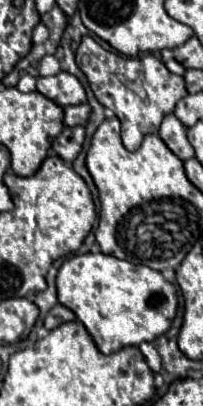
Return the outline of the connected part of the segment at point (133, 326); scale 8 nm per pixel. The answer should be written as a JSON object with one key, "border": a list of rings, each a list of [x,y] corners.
{"border":[[[79,254],[67,258],[57,272],[59,302],[73,310],[87,328],[99,352],[111,354],[125,346],[153,342],[165,334],[177,314],[177,292],[161,272],[143,264],[131,264],[109,254]]]}

